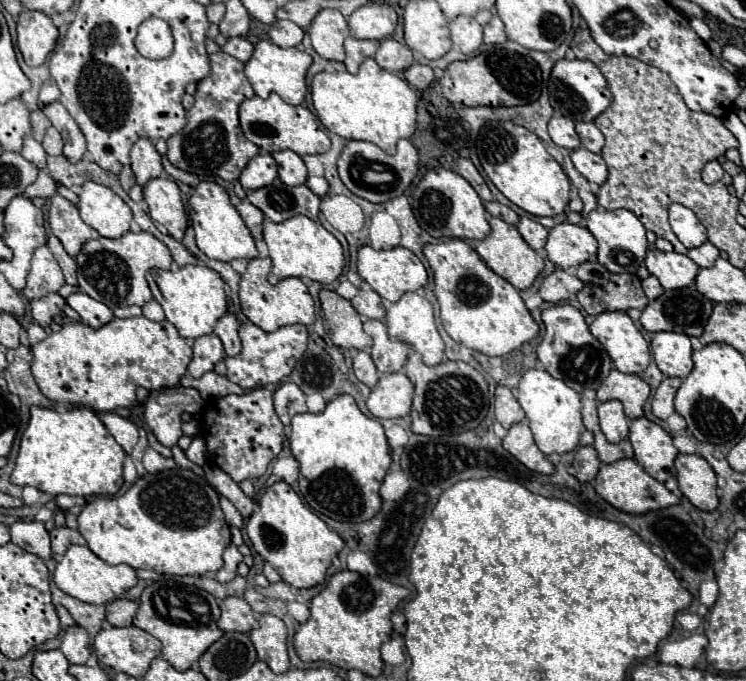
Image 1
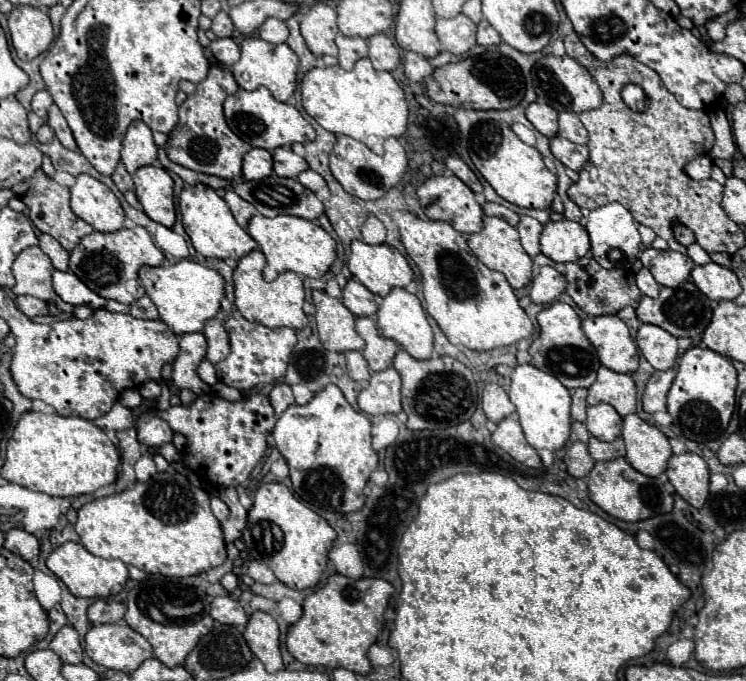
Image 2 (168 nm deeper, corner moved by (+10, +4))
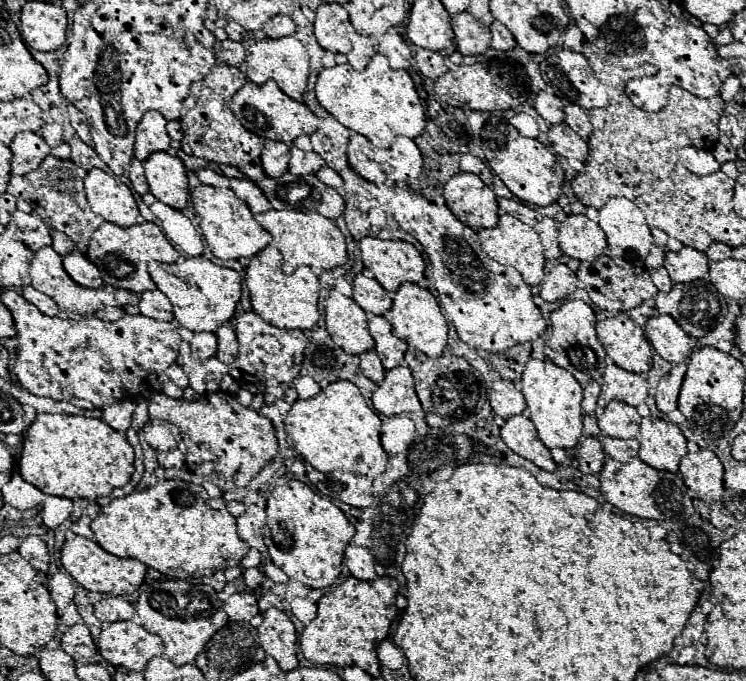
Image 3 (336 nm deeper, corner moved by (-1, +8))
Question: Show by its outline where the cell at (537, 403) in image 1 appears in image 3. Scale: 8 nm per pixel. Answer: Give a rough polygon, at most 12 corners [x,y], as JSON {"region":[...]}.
{"region":[[529,359],[523,395],[539,439],[568,449],[583,436],[583,389],[549,359]]}

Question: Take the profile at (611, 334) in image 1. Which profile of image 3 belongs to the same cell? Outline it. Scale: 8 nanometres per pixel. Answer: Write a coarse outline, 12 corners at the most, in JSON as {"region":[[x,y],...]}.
{"region":[[625,313],[597,323],[609,359],[647,373],[653,349]]}

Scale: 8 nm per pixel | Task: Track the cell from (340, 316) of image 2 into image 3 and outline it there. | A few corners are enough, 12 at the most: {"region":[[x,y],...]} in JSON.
{"region":[[331,291],[325,321],[345,353],[375,347],[367,313],[351,297]]}

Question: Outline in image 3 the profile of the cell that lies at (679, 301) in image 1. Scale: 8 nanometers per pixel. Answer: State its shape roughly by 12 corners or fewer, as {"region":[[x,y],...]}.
{"region":[[707,281],[655,293],[655,309],[701,337],[725,319],[725,297]]}

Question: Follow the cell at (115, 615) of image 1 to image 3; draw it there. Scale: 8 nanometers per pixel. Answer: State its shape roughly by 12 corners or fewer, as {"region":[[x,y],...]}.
{"region":[[109,595],[95,605],[99,621],[131,619],[133,607]]}

